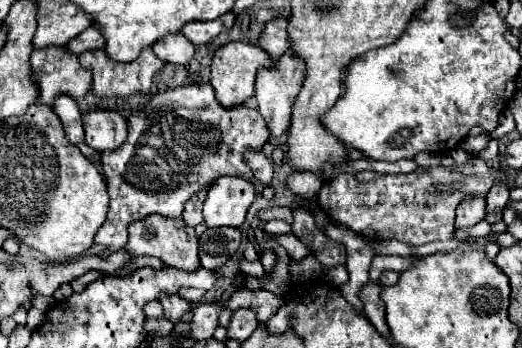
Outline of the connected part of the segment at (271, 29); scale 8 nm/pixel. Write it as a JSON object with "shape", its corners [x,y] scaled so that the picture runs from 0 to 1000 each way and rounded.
{"shape":[[[527,52],[508,69],[496,103],[496,138],[504,138],[519,167],[534,167],[554,138],[550,52]]]}

